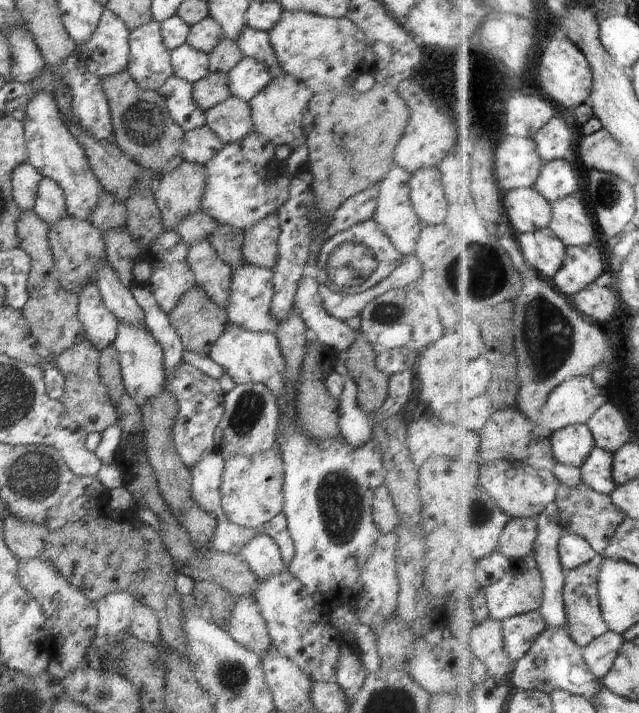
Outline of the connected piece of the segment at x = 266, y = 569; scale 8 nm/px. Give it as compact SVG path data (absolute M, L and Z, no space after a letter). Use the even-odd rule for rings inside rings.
M258 533L256 538L244 544L240 554L259 579L264 580L287 570L278 545L266 534Z

